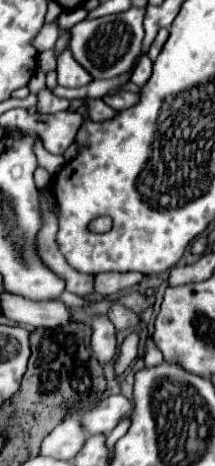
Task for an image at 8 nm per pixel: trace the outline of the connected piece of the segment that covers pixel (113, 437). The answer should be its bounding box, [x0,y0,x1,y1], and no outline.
[107,416,129,450]

